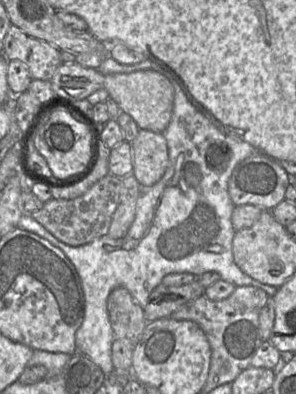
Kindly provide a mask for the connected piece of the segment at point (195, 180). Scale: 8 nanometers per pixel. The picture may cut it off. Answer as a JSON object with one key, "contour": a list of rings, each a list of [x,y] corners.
{"contour":[[[106,56],[97,70],[103,75],[114,73],[131,73],[142,70],[155,70],[164,74],[174,86],[174,104],[171,121],[168,127],[161,132],[168,146],[168,168],[156,184],[151,187],[141,185],[141,194],[137,200],[135,219],[127,234],[119,239],[110,238],[108,235],[97,238],[81,246],[70,246],[51,234],[43,225],[37,222],[31,214],[23,214],[18,222],[18,228],[33,232],[46,239],[54,246],[60,248],[75,266],[81,280],[84,298],[84,319],[76,331],[76,352],[87,356],[101,368],[106,377],[114,370],[111,360],[114,332],[109,321],[107,300],[109,294],[118,287],[126,288],[135,301],[144,309],[150,293],[162,283],[163,278],[171,273],[191,273],[200,276],[206,272],[217,272],[220,279],[237,286],[254,286],[264,290],[271,298],[277,289],[261,283],[245,274],[235,263],[233,255],[233,238],[235,230],[231,216],[235,207],[228,192],[228,180],[235,166],[252,155],[262,154],[251,144],[229,136],[216,127],[194,105],[194,99],[185,91],[184,85],[172,71],[151,59],[140,63],[127,65],[121,64]]]}

